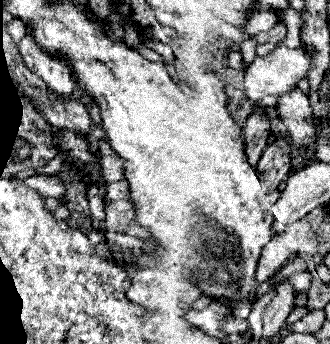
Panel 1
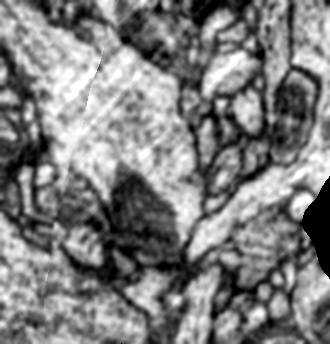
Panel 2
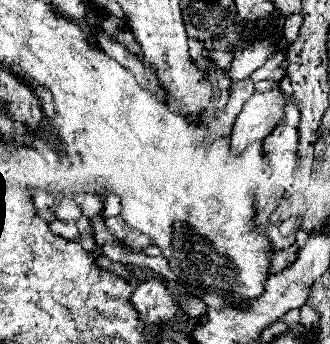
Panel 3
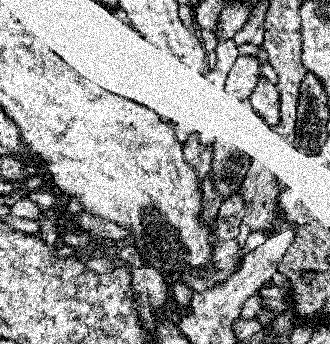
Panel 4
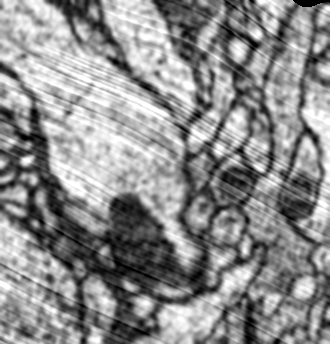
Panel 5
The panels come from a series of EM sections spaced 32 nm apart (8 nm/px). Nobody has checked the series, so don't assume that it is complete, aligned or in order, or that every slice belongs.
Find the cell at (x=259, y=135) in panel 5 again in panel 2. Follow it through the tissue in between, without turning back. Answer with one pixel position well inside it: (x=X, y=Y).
(x=248, y=107)

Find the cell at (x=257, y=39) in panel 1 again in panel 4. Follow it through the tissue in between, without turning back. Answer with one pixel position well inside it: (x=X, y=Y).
(x=253, y=33)

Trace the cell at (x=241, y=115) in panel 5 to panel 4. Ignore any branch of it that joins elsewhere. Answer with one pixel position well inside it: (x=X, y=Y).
(x=244, y=78)

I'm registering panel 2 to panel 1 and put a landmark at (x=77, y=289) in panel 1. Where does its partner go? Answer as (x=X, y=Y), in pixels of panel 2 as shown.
(x=5, y=270)

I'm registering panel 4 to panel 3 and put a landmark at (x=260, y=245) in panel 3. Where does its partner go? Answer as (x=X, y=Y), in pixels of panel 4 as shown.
(x=212, y=235)

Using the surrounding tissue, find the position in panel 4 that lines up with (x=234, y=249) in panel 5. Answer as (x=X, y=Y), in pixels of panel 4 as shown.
(x=232, y=244)

